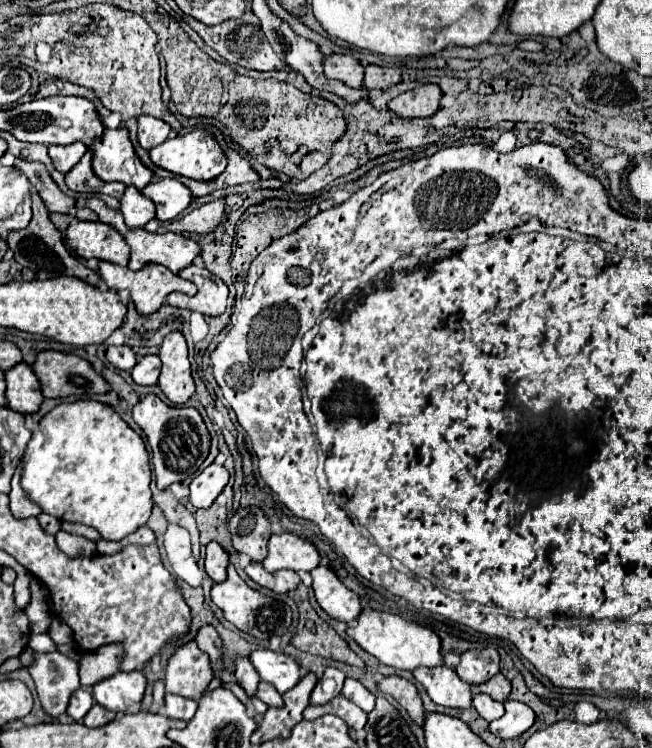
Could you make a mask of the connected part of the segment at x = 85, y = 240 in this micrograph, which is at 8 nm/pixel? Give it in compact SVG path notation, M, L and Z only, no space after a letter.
M72 220L66 230L66 242L80 258L98 258L120 266L128 264L128 244L110 224Z

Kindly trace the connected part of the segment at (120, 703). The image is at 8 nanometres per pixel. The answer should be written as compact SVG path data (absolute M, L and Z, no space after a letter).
M140 670L116 672L92 686L94 700L112 712L124 712L132 702L140 702L144 696L146 678Z

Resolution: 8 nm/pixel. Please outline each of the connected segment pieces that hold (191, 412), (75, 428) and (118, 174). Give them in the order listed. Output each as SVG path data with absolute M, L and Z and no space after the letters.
M146 394L140 396L140 402L132 408L132 418L144 430L152 448L152 466L158 488L190 478L206 460L210 450L210 434L194 406L168 406L156 394Z
M74 400L54 406L32 432L22 458L22 490L32 502L36 502L42 512L66 520L80 522L96 528L104 540L122 540L124 536L136 532L144 526L152 512L152 492L150 492L150 456L140 434L136 434L112 406L96 400Z
M124 126L108 130L108 134L104 134L96 146L90 146L90 150L94 152L92 166L96 168L96 176L104 182L124 182L126 186L144 190L154 178L154 172L136 156L128 128Z

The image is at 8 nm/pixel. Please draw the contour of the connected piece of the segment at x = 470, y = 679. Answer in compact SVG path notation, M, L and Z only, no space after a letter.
M496 648L466 650L460 658L462 660L456 666L456 674L468 684L486 682L500 670L500 656Z

